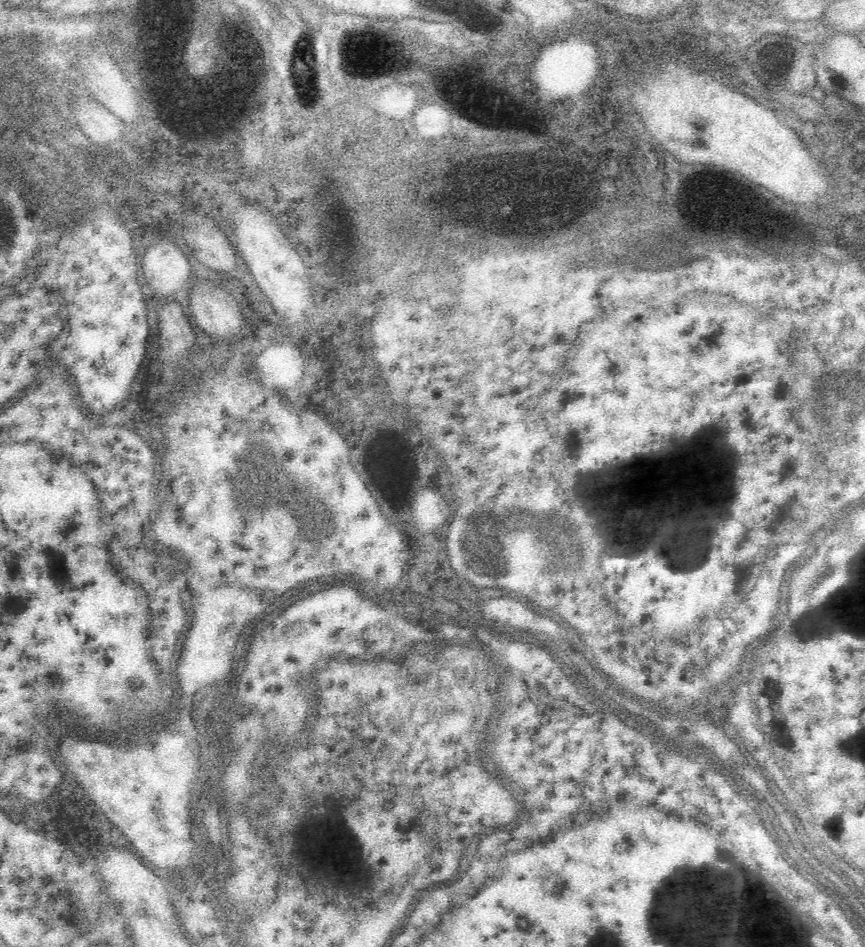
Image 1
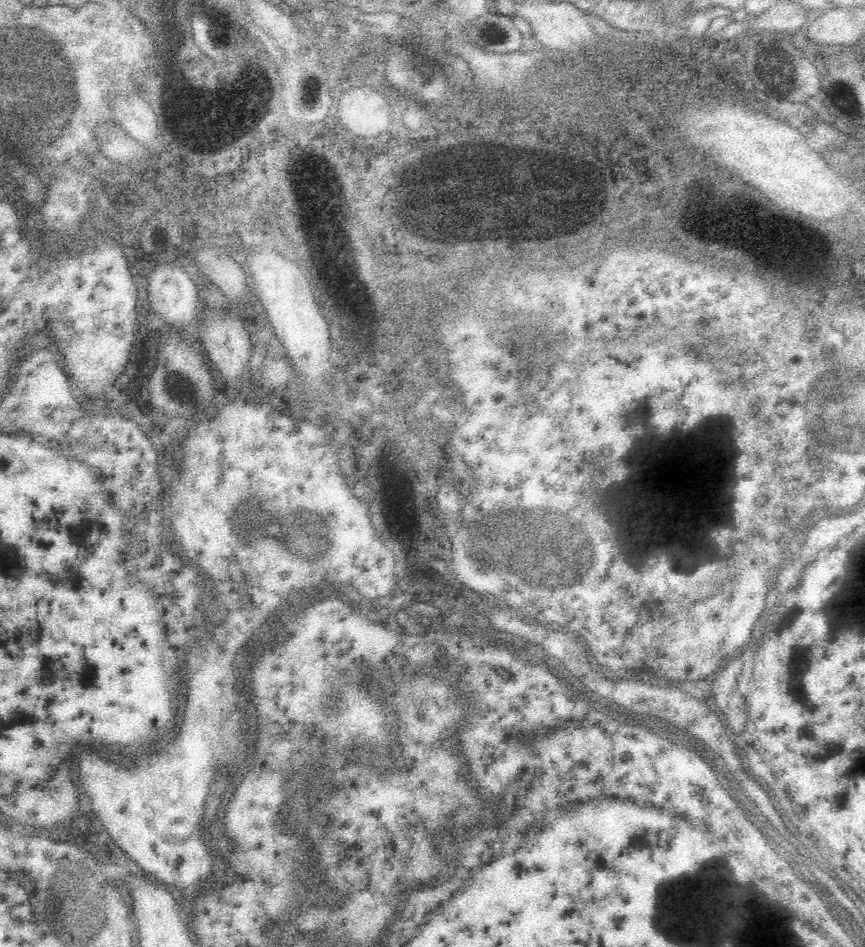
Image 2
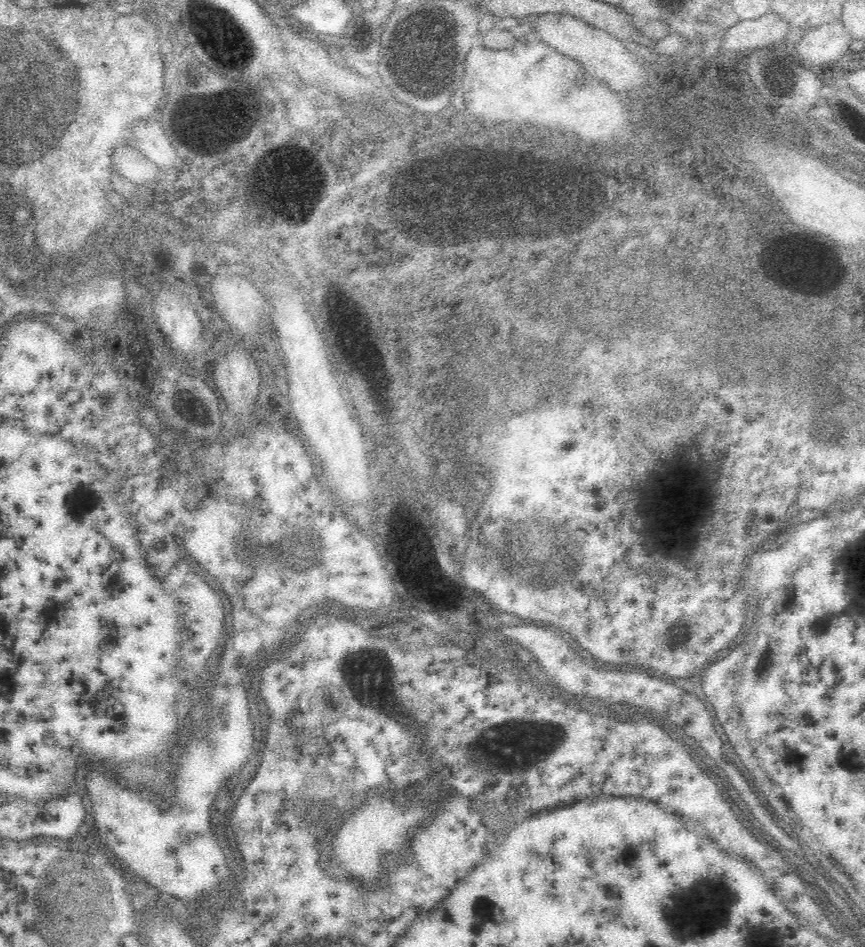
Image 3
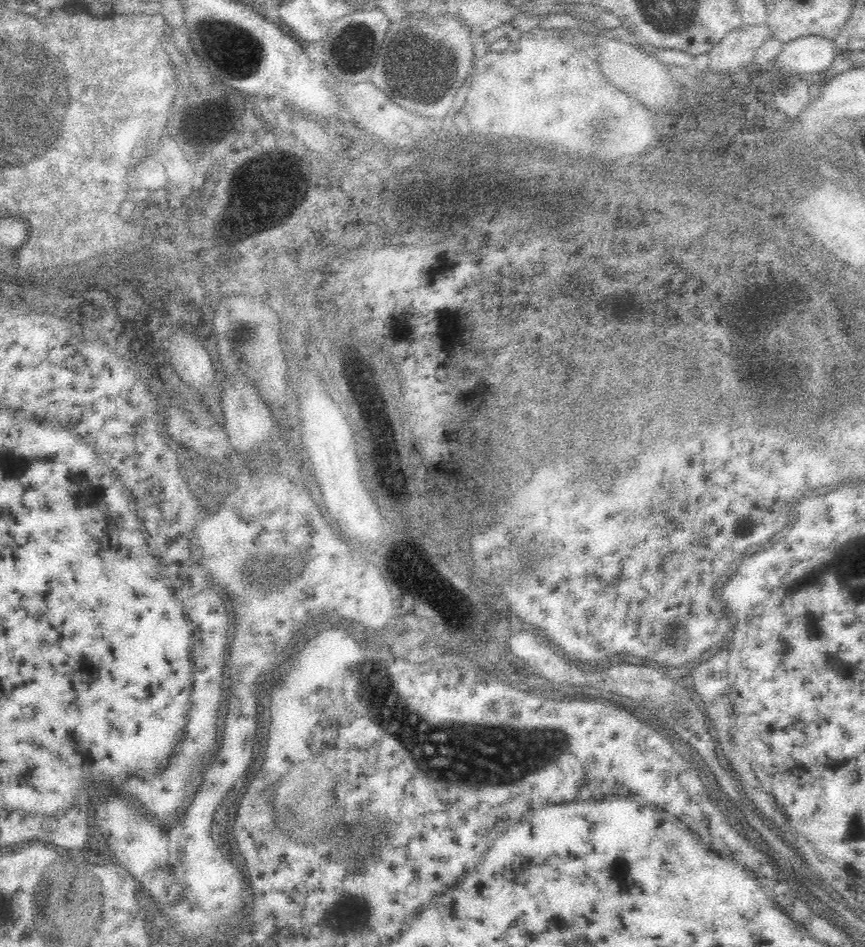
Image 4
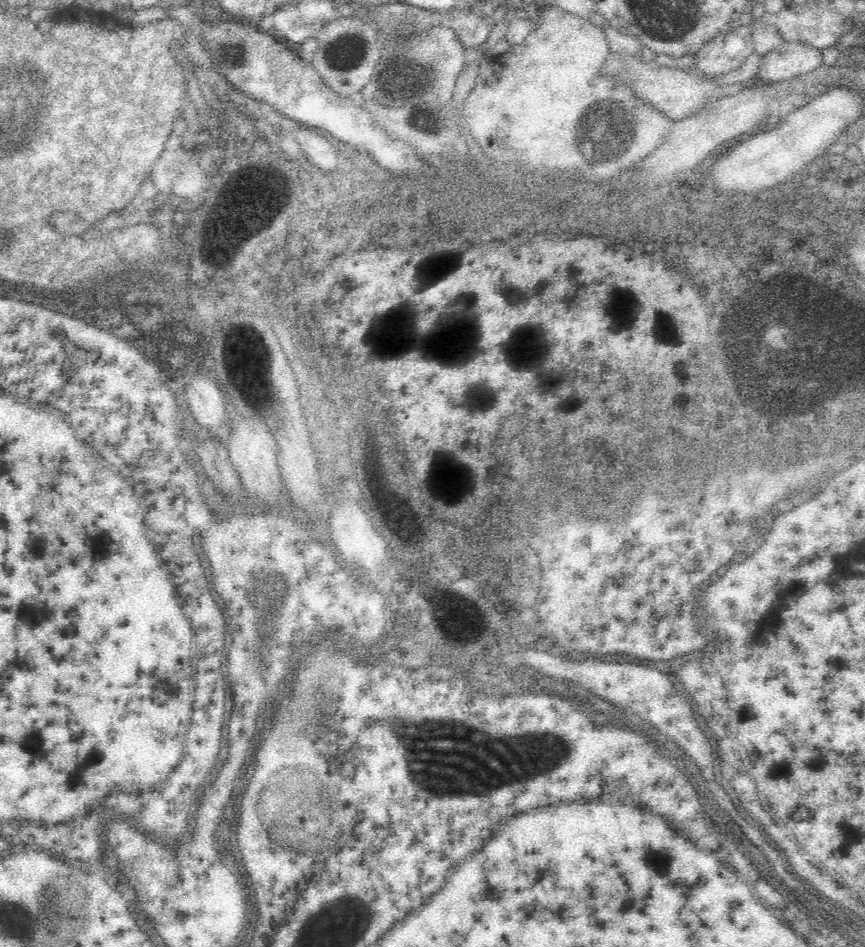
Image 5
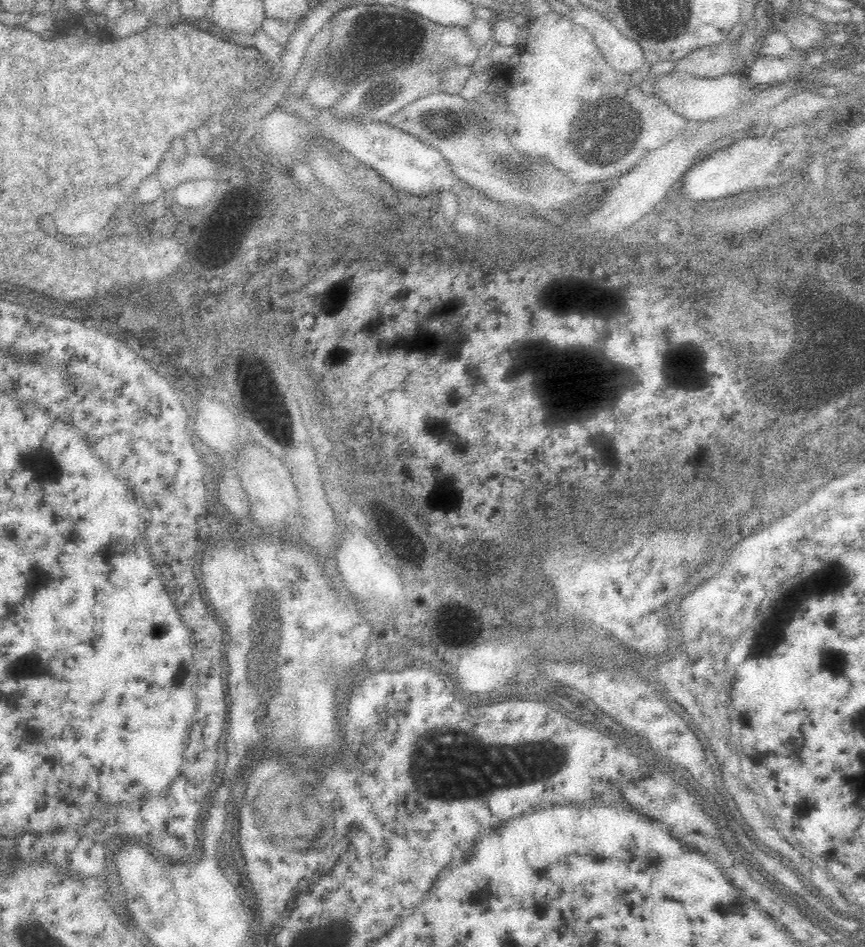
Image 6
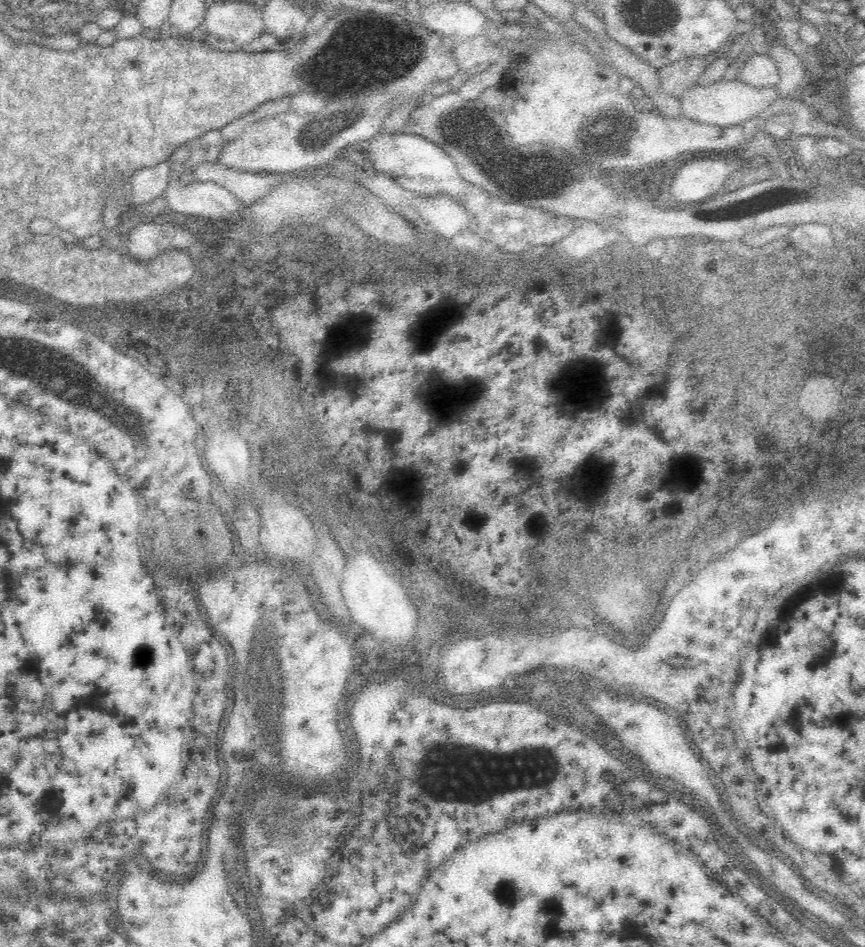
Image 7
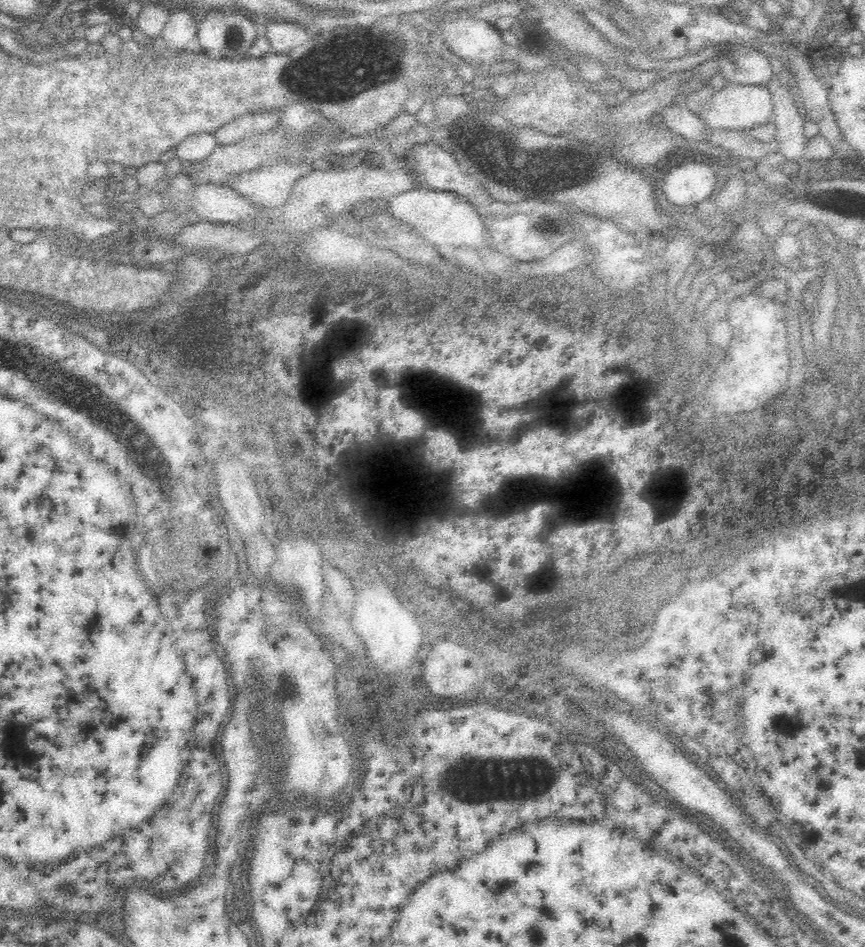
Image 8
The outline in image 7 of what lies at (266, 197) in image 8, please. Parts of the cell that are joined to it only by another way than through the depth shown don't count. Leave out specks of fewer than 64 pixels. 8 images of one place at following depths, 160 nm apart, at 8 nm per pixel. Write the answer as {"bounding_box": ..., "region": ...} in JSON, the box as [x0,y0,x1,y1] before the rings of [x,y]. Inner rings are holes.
{"bounding_box":[204,164,270,204],"region":[[[210,164],[208,170],[204,170],[204,178],[210,182],[216,182],[224,188],[228,188],[234,196],[244,204],[254,204],[254,198],[264,198],[270,190],[270,178],[256,176],[256,174],[236,174],[232,170],[226,170],[222,164]]]}

